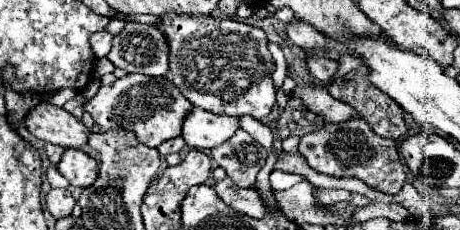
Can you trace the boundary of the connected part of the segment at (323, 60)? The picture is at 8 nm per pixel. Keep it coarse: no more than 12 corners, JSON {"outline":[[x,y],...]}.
{"outline":[[323,55],[307,59],[307,69],[323,85],[331,81],[339,63]]}

